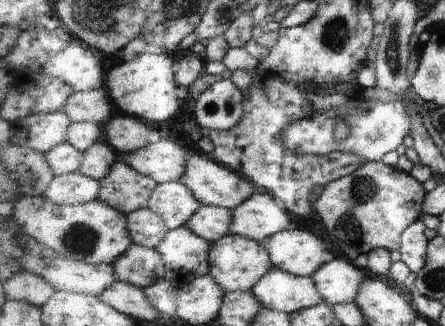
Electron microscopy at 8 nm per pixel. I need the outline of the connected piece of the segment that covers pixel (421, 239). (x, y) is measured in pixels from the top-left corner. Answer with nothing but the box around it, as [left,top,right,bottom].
[401,219,429,274]

